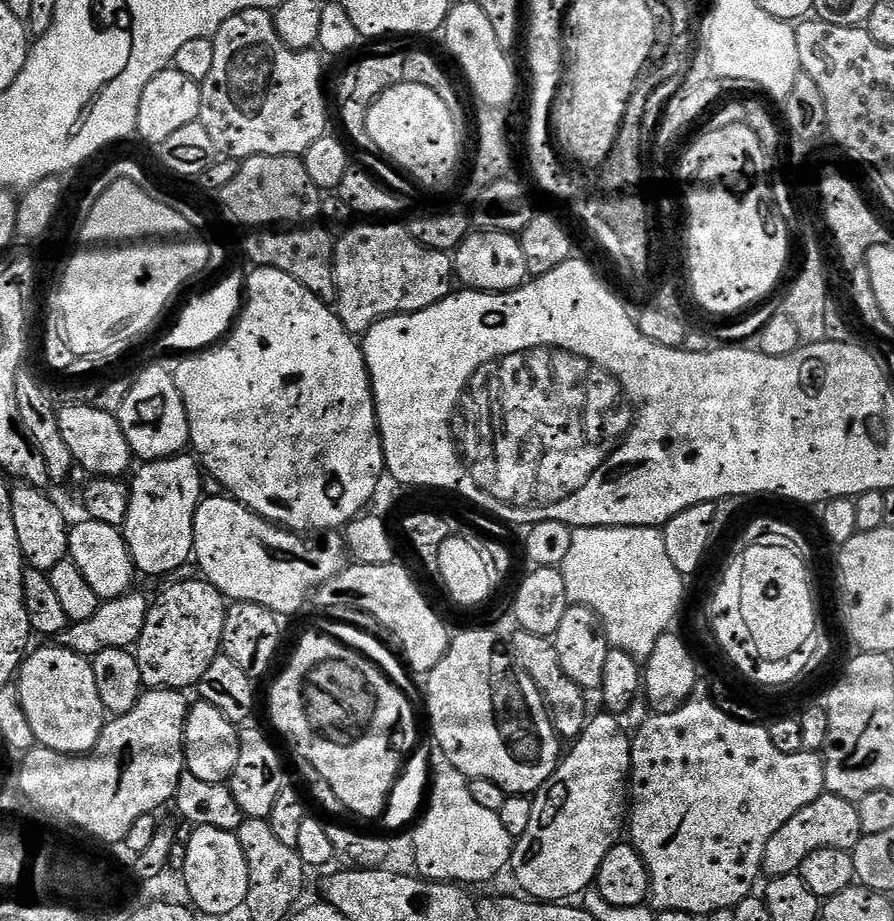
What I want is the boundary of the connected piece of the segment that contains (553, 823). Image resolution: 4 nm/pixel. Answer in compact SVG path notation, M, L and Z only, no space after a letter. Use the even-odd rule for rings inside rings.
M612 714L593 715L584 733L567 749L554 774L532 796L530 826L515 841L510 872L516 875L521 893L536 902L568 902L593 887L598 870L614 845L621 843L626 828L626 805L630 800L632 736L624 733Z

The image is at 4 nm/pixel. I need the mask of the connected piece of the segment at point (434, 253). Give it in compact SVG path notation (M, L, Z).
M356 222L335 241L332 269L336 283L334 311L342 326L353 334L363 334L378 320L387 316L406 316L410 312L426 310L442 302L454 288L454 260L447 252L427 248L413 238L411 231L400 222Z

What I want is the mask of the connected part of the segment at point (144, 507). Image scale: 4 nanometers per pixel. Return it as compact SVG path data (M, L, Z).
M181 454L139 466L136 477L130 480L128 516L122 529L124 540L137 573L168 576L194 556L194 518L202 499L202 465L195 455Z

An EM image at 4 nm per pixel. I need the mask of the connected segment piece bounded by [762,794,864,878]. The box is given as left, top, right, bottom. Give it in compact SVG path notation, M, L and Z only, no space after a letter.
M825 794L810 802L810 806L802 806L802 810L798 810L798 814L794 814L794 818L790 818L790 822L786 822L786 826L782 826L782 830L778 830L774 838L770 838L770 842L766 844L763 875L768 878L797 875L802 862L806 862L806 858L814 854L814 850L837 848L851 852L858 846L863 835L862 818L858 818L856 804L841 796Z

